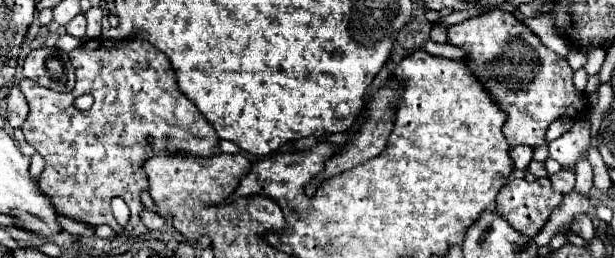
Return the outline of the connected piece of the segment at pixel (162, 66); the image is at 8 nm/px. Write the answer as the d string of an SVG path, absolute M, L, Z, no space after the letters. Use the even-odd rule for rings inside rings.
M93 38L85 42L83 46L69 52L69 58L75 66L77 82L71 92L53 92L49 88L39 86L33 80L19 80L19 88L27 98L29 104L29 116L23 122L21 130L25 134L25 140L43 156L45 170L39 178L39 188L53 200L53 206L57 212L71 216L73 220L97 226L97 224L109 224L115 234L129 234L129 236L141 236L147 232L147 228L141 224L139 212L141 212L141 198L139 194L147 190L147 176L141 170L141 162L153 156L159 150L179 150L189 152L193 156L213 156L219 154L219 136L211 128L211 124L205 120L205 116L199 112L199 108L179 90L175 72L171 68L169 58L151 46L143 38L125 38L125 40L109 40L109 38ZM91 94L95 98L95 104L81 112L73 106L73 100L77 96ZM119 196L127 202L131 208L131 218L127 226L119 226L111 212L111 198Z

